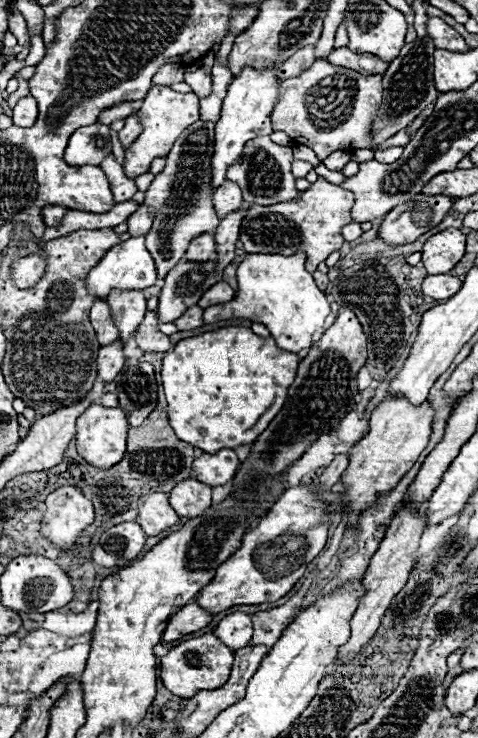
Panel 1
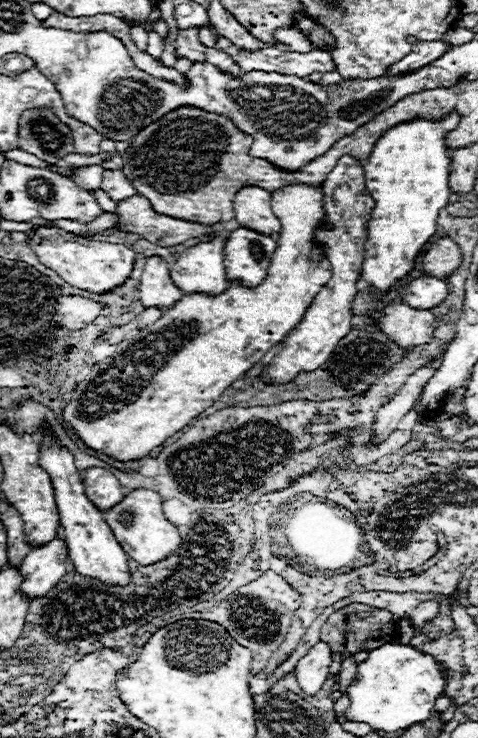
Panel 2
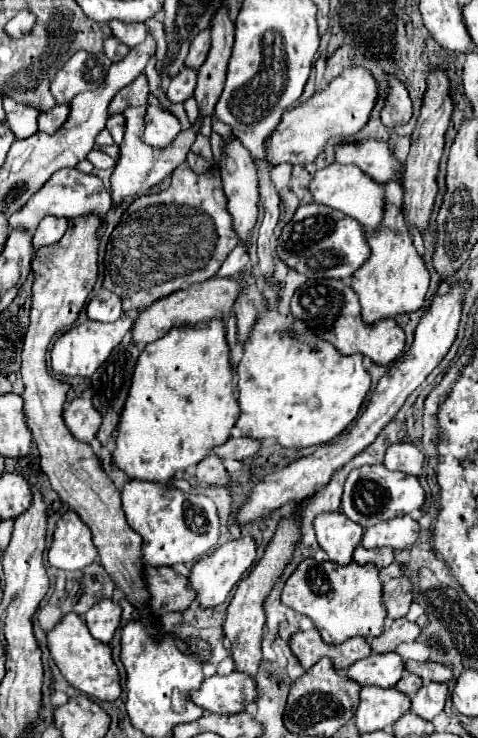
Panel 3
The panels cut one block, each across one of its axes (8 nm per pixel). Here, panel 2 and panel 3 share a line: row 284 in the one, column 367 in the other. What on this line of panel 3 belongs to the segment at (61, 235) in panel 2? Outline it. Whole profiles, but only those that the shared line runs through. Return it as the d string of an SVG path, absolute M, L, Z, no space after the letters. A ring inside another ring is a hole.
M360 66L344 70L336 80L328 84L328 88L324 88L310 100L282 114L276 130L268 136L266 162L272 166L314 162L314 158L324 150L324 144L330 138L352 136L364 128L364 124L370 118L374 100L376 100L376 82L372 74Z

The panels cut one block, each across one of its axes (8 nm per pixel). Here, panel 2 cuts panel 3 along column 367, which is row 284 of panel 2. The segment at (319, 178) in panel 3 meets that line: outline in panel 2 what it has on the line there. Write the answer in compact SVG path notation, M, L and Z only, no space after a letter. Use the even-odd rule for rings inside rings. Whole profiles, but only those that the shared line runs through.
M220 230L210 242L186 248L182 256L170 266L170 278L186 294L218 296L226 292L230 282L226 280L222 248L226 232Z

